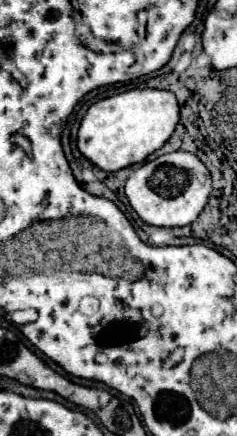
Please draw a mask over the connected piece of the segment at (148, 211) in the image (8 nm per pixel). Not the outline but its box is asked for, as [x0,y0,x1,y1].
[126,151,212,227]

